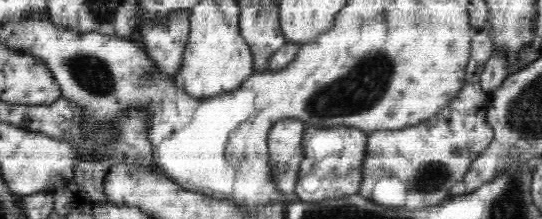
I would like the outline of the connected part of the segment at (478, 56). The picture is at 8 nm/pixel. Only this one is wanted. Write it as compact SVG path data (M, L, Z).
M479 29L473 32L470 41L470 56L467 64L467 81L477 83L480 81L483 71L486 69L486 63L494 53L494 45L490 32Z

